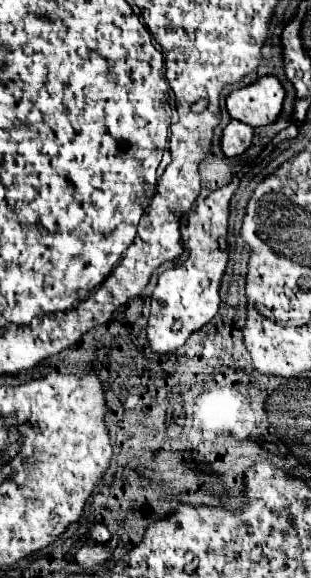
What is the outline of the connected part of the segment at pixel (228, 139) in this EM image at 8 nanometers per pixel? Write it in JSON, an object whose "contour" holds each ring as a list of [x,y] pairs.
{"contour":[[[231,120],[221,134],[221,150],[227,158],[231,156],[241,156],[253,138],[253,128],[239,122],[239,120]]]}

